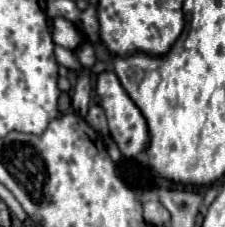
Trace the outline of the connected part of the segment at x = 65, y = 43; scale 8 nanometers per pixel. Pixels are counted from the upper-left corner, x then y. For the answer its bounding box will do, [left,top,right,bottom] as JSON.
[53,17,81,51]

